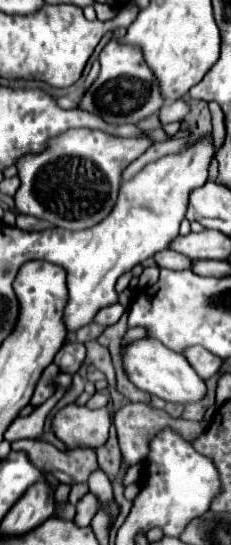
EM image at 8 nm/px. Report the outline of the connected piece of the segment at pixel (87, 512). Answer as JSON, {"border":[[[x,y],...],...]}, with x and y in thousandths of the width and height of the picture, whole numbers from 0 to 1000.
{"border":[[[372,906],[372,910],[355,910],[355,917],[329,925],[329,961],[338,965],[381,965],[390,961],[390,954],[398,954],[398,947],[416,943],[416,936],[424,936],[424,917],[416,917],[416,910],[407,906]]]}

